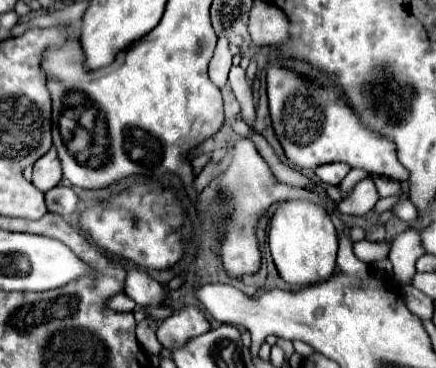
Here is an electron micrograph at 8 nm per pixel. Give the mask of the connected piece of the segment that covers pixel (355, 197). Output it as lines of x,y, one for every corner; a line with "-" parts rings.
365,178
361,182
357,182
349,196
345,196
345,200
341,200
337,204
341,214
353,214
353,216
363,216
367,212
371,212
371,208
375,206
375,202
379,200
379,194
375,190
375,184
371,178

